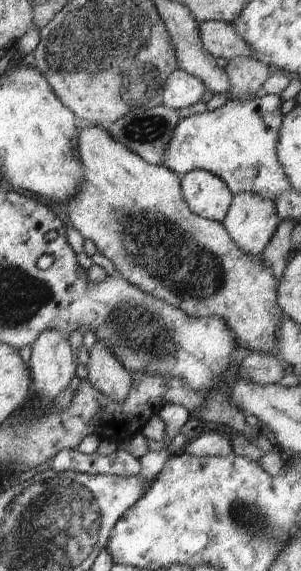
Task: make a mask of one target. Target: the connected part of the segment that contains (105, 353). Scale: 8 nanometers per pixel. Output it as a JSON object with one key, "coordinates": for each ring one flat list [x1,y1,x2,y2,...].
{"coordinates":[[96,340,87,362,89,382,110,399,125,401,131,388,131,375,113,356,102,340]]}

